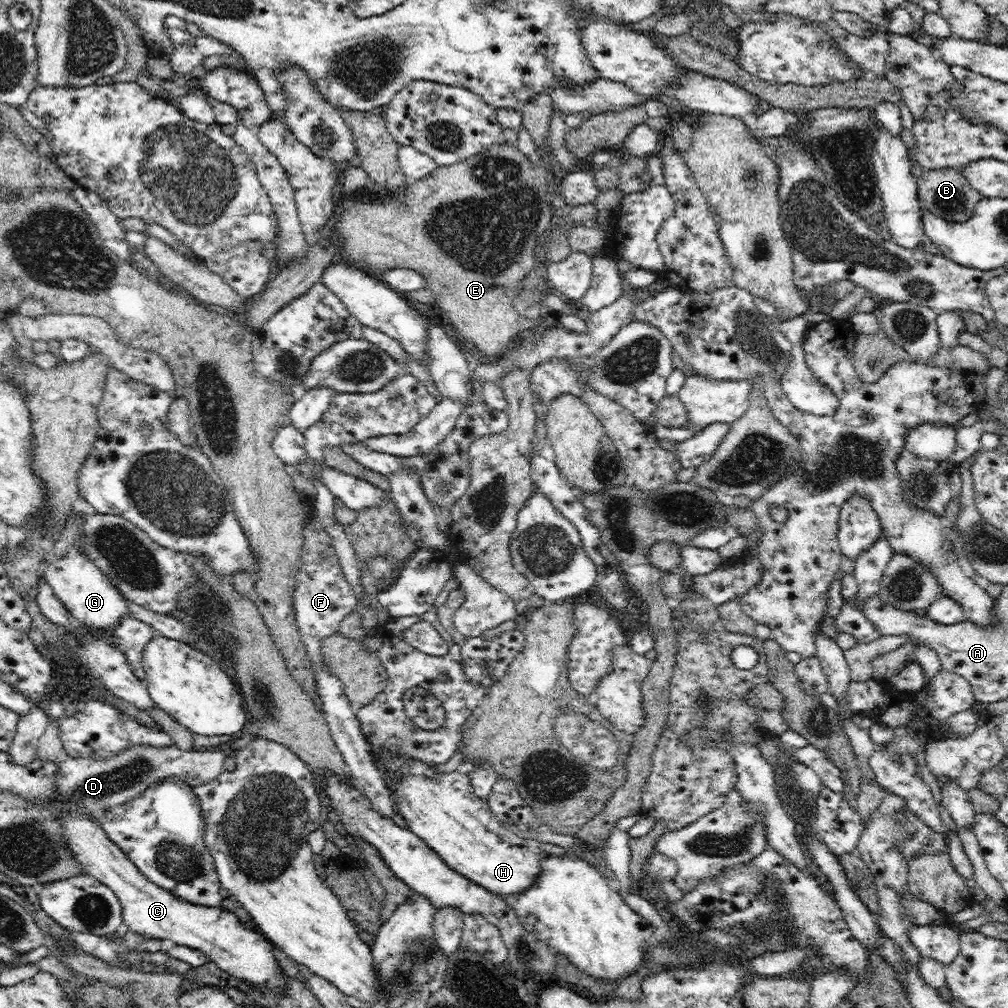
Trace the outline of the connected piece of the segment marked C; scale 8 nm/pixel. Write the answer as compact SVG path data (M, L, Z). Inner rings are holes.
M68 813L61 815L61 818L63 818L65 829L63 838L67 841L69 850L76 857L76 861L82 865L84 874L96 877L98 881L114 891L121 903L123 923L128 925L128 930L136 931L136 933L147 939L157 938L163 940L169 938L178 945L186 945L193 949L201 950L220 969L224 969L224 971L232 974L241 982L252 983L252 985L268 985L278 995L285 993L285 974L277 965L273 953L275 945L262 932L258 929L245 928L236 914L223 910L219 906L194 905L190 902L184 902L175 894L170 894L168 890L164 890L150 882L128 856L115 843L112 843L112 840L108 838L99 822L94 822L86 815L68 815Z

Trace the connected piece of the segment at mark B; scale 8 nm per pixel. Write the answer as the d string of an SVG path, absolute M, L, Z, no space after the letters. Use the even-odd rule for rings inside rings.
M946 167L938 170L924 170L917 178L917 194L921 204L928 211L943 218L947 224L967 223L975 213L975 208L980 202L981 194L969 185L968 179L959 169Z

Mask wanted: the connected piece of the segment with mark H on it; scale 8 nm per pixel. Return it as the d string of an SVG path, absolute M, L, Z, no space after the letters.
M380 750L378 753L382 757L382 763L389 770L394 771L395 776L397 776L395 787L393 788L393 791L395 791L393 797L397 802L395 807L402 817L406 819L409 830L421 840L424 840L452 870L456 870L456 872L463 874L466 878L494 894L507 896L522 894L524 890L528 890L530 886L535 884L536 878L540 876L542 858L546 858L546 856L573 855L576 858L586 860L590 866L596 869L600 868L600 862L604 860L604 849L588 843L585 843L584 846L562 848L562 846L548 844L548 842L520 838L514 832L506 830L489 808L487 802L480 801L476 797L468 774L461 774L457 771L451 774L436 774L435 769L438 765L426 765L420 760L409 760L405 756L404 758L393 756L387 750L386 754L383 754L383 750Z

